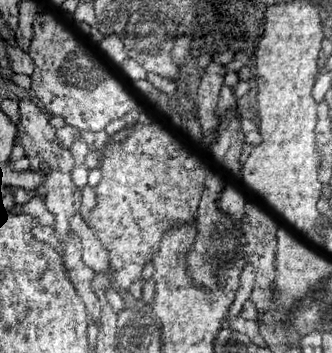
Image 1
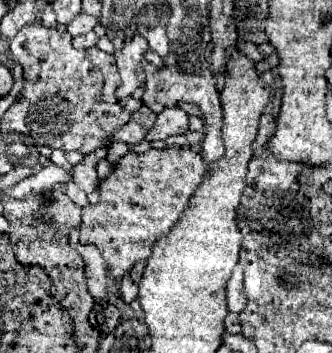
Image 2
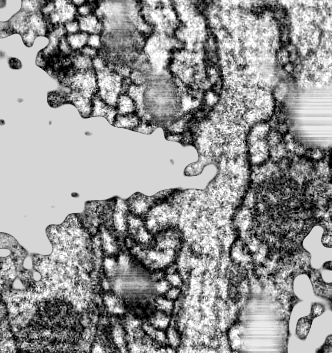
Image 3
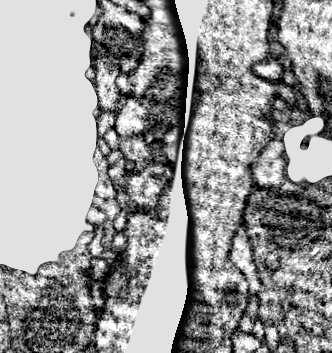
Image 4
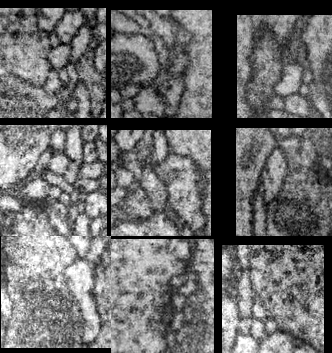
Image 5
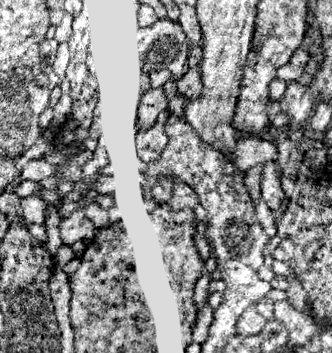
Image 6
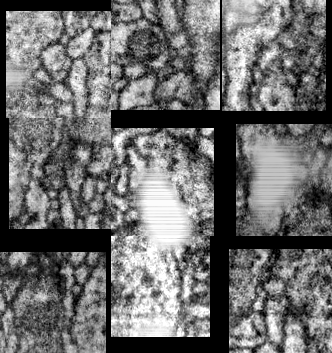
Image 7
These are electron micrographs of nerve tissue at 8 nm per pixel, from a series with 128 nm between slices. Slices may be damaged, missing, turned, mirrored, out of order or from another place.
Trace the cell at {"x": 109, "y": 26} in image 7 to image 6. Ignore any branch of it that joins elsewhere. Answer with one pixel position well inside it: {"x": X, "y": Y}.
{"x": 74, "y": 5}

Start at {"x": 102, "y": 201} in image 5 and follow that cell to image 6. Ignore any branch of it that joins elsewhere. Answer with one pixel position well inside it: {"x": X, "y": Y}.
{"x": 77, "y": 228}

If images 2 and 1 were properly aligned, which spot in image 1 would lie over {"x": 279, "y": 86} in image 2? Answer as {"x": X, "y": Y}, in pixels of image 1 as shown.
{"x": 268, "y": 101}

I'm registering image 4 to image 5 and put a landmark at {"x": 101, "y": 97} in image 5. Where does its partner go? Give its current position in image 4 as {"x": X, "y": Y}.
{"x": 99, "y": 79}

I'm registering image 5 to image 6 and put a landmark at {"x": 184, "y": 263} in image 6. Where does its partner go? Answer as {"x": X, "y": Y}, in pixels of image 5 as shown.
{"x": 165, "y": 268}

